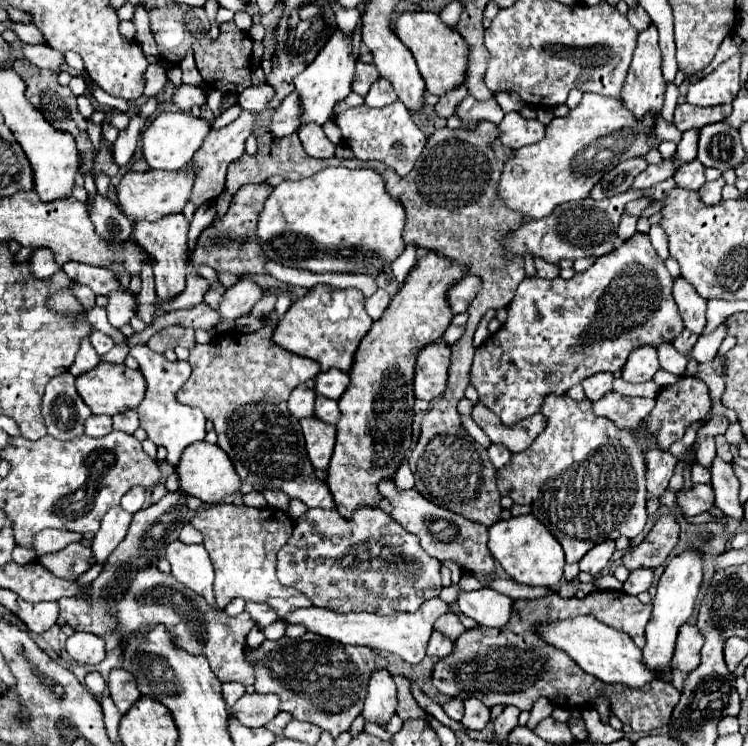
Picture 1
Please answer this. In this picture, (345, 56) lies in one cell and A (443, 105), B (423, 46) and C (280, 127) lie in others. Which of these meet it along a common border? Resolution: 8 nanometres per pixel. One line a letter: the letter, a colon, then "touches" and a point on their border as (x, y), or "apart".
A: apart
B: apart
C: touches (300, 103)

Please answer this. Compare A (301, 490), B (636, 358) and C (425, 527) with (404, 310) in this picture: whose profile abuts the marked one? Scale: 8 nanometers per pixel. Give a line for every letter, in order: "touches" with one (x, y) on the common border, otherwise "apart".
A: touches (330, 493)
B: apart
C: touches (378, 486)

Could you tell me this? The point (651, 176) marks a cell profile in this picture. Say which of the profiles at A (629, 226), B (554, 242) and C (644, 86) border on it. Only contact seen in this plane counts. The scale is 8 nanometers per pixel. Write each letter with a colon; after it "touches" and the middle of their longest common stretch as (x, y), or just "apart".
A: apart
B: touches (651, 187)
C: apart

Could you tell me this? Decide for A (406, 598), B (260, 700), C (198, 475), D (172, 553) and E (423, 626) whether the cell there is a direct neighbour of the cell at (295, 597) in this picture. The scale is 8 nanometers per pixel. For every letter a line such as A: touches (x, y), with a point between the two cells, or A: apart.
A: touches (276, 569)
B: apart
C: touches (215, 503)
D: touches (213, 572)
E: touches (297, 609)

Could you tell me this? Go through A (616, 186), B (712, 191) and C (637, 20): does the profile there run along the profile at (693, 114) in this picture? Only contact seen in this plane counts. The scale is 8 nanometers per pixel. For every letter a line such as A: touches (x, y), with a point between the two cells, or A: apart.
A: apart
B: apart
C: apart

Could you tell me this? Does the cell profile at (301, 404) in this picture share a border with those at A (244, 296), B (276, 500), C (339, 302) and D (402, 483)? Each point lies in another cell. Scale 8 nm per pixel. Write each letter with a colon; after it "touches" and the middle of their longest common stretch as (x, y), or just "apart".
A: apart
B: apart
C: apart
D: apart

